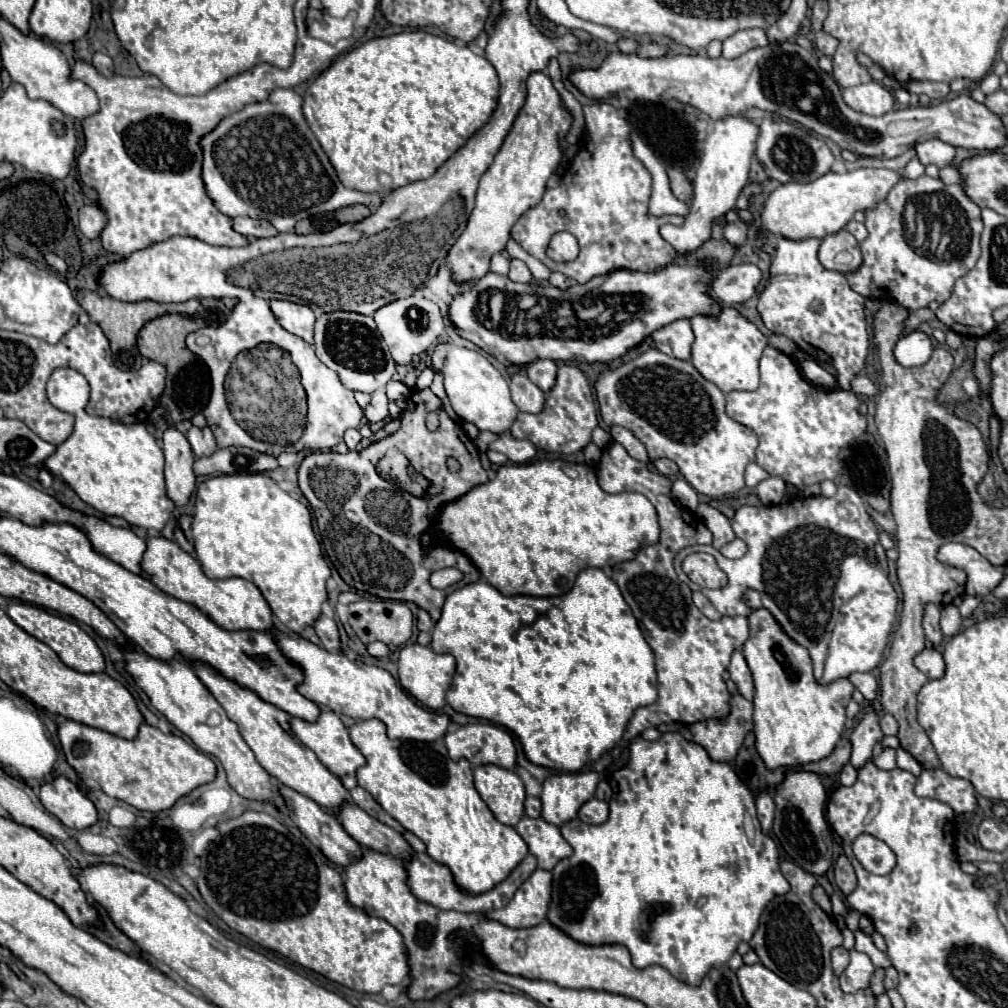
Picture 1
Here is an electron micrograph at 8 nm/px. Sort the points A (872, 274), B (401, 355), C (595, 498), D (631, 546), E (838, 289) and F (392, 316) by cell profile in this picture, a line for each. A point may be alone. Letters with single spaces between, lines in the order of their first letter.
A
B F
C D
E

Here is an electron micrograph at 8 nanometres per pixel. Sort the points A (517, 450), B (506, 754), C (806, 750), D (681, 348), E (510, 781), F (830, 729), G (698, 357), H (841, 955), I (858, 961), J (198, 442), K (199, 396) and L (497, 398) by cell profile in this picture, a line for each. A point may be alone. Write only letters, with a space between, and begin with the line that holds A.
A
B
C F
D
E
G
H
I
J
K
L

